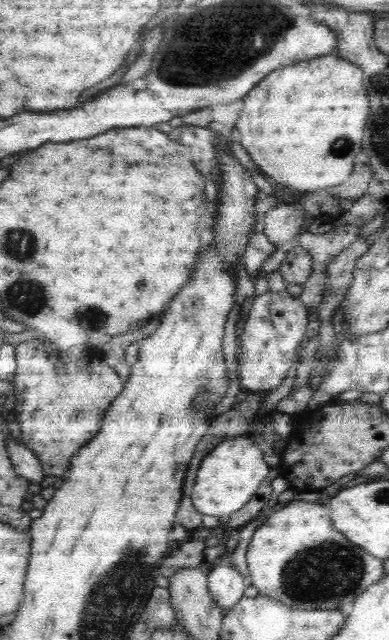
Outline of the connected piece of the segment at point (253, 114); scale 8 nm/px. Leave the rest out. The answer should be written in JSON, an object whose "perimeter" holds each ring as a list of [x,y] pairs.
{"perimeter":[[[333,55],[274,70],[242,100],[245,110],[236,126],[243,134],[241,145],[263,174],[291,189],[315,191],[343,184],[355,162],[363,159],[357,158],[369,116],[363,82],[363,69]]]}

